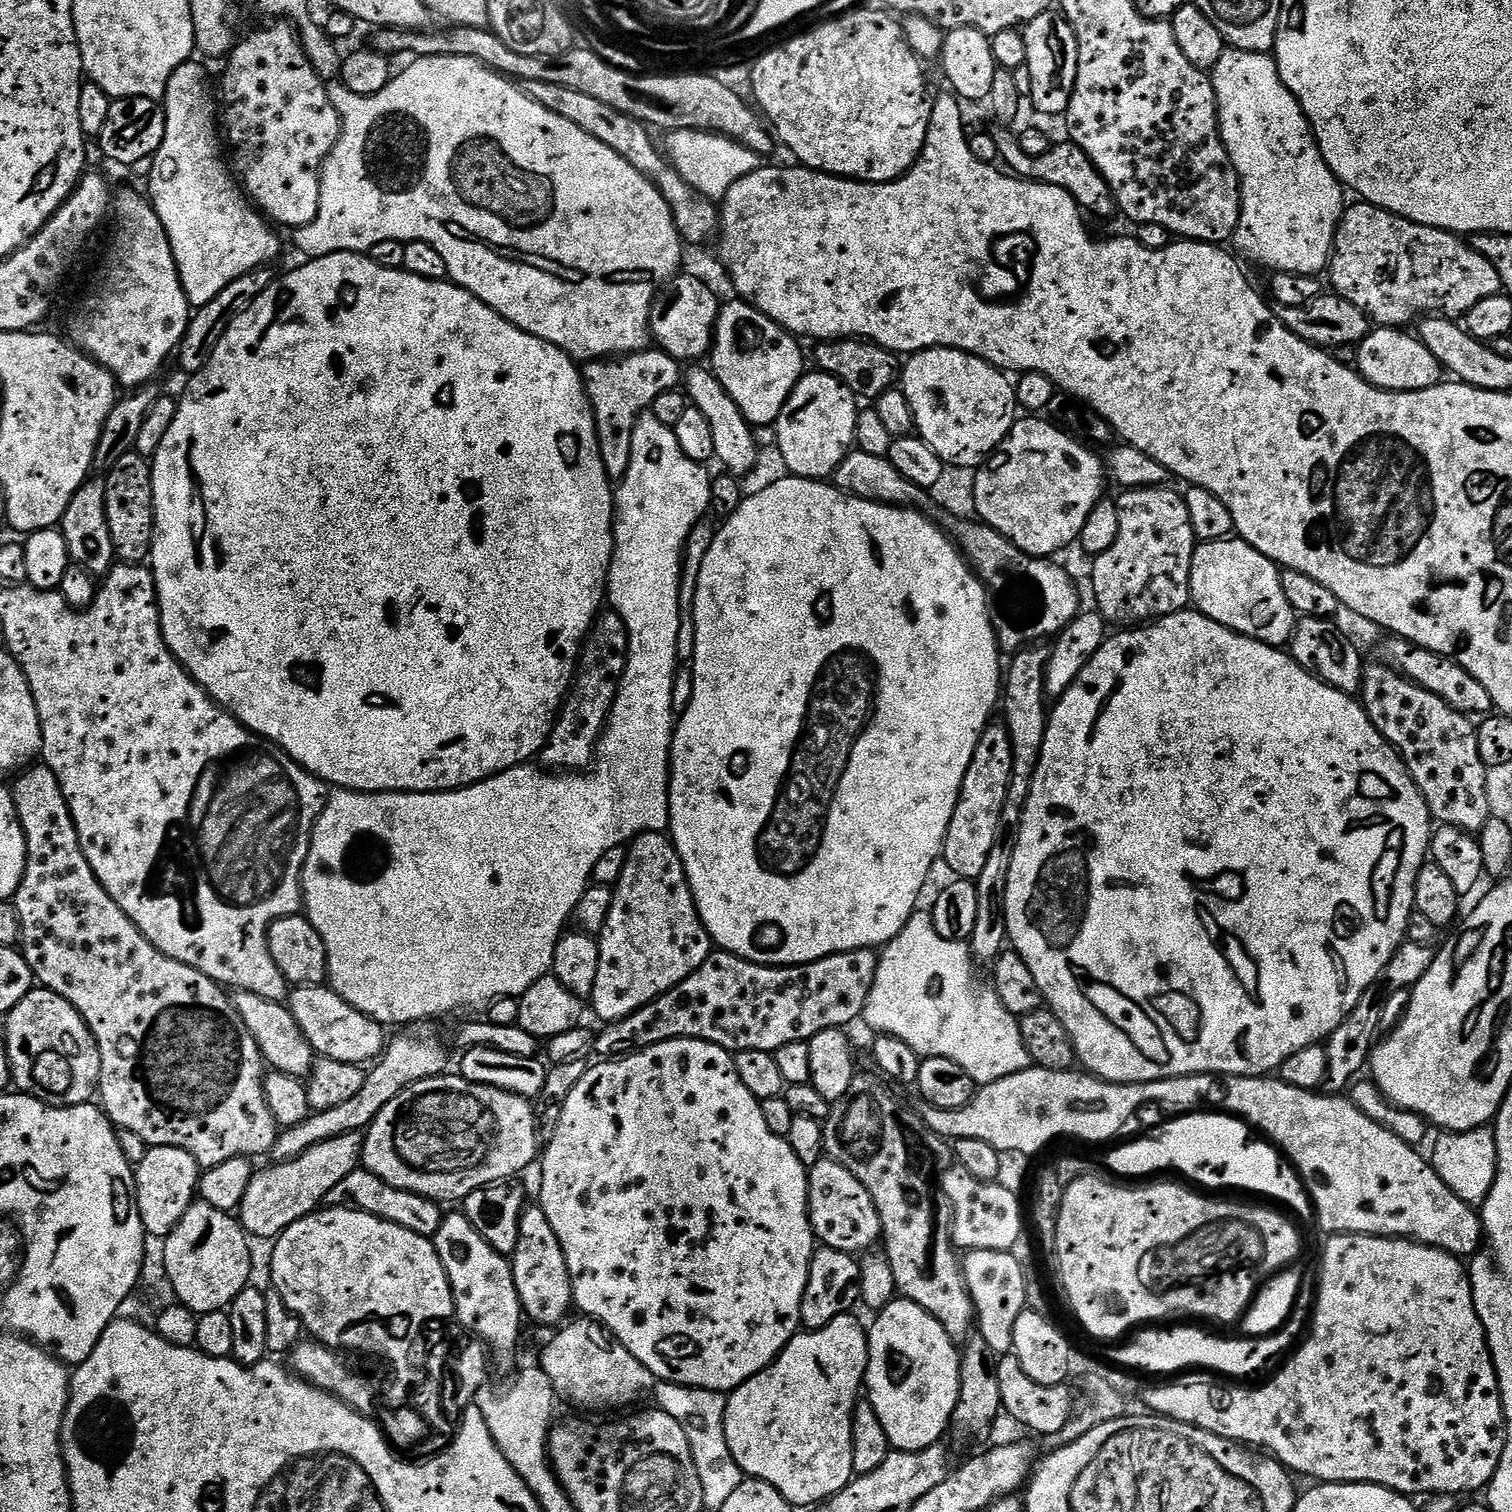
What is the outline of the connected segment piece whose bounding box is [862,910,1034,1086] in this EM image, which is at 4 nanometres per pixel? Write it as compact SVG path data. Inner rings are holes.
M917 910L913 912L904 929L891 942L883 945L878 957L877 976L874 978L873 988L870 990L869 1000L862 1017L863 1023L868 1023L875 1031L874 1033L900 1039L921 1058L946 1058L950 1062L958 1062L958 1066L962 1066L962 1070L966 1070L966 1074L970 1074L970 1078L978 1086L998 1082L998 1078L1006 1078L1010 1074L1018 1074L1022 1070L1033 1067L1034 1061L1024 1041L1024 1031L1020 1028L1018 1017L1010 1014L1010 1010L1006 1010L1006 1006L1002 1004L1002 998L996 992L995 987L988 986L988 988L980 989L980 980L976 977L978 964L972 955L971 947L962 940L942 938L942 934L938 934L938 930L934 930L931 911Z

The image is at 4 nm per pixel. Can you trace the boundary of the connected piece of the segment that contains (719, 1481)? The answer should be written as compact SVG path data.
M681 1384L659 1385L659 1411L671 1412L674 1422L686 1430L686 1438L690 1442L690 1450L694 1458L694 1470L698 1470L698 1478L702 1482L702 1494L705 1505L719 1510L726 1506L726 1501L734 1495L734 1490L742 1486L745 1474L734 1462L734 1454L730 1454L730 1446L726 1442L724 1415L728 1405L728 1396L723 1392L711 1392L705 1388L687 1388Z

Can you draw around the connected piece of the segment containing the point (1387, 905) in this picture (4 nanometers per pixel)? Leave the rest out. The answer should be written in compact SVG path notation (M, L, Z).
M1195 610L1161 616L1143 630L1117 632L1120 632L1117 636L1109 635L1094 658L1084 664L1076 681L1055 701L1056 708L1054 704L1048 717L1046 734L1040 747L1040 761L1034 770L1028 801L1024 803L1024 810L1020 814L1020 833L1016 836L1014 858L1010 862L1004 907L1008 940L1022 962L1026 962L1030 974L1034 974L1052 1015L1066 1026L1076 1048L1077 1061L1081 1065L1084 1063L1083 1067L1091 1075L1111 1080L1113 1084L1141 1084L1151 1080L1165 1080L1171 1076L1193 1076L1199 1072L1221 1076L1268 1076L1275 1073L1282 1062L1286 1062L1286 1058L1298 1054L1298 1050L1327 1041L1332 1031L1344 1023L1348 1015L1359 1006L1360 999L1379 981L1390 960L1401 944L1405 943L1408 923L1416 906L1414 882L1430 856L1434 831L1432 815L1428 812L1424 795L1408 773L1404 759L1378 731L1374 722L1370 722L1363 703L1307 672L1283 647L1238 634Z

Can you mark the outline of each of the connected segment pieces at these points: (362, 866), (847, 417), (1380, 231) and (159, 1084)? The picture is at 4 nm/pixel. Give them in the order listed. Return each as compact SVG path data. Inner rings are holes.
M650 414L636 417L636 424L632 428L630 466L626 470L624 479L619 481L618 487L614 492L614 519L612 521L614 550L612 551L612 564L608 568L608 590L606 593L606 600L610 605L611 611L616 612L624 619L624 625L628 631L628 661L624 667L622 678L620 679L620 689L614 698L612 709L608 712L608 721L604 723L604 730L600 733L600 738L596 742L596 755L590 765L590 770L585 771L583 774L576 770L569 771L567 774L546 774L543 767L535 766L536 768L532 768L533 765L527 763L520 764L517 768L511 768L505 772L494 774L485 780L479 780L478 783L471 784L465 788L458 788L455 792L349 792L347 790L336 790L329 795L328 803L325 804L322 814L316 819L316 825L312 828L310 850L308 851L306 862L304 863L304 878L302 881L304 886L304 908L306 909L306 919L314 926L314 930L318 930L318 934L326 946L326 954L328 955L327 983L343 1000L350 1002L350 1006L354 1006L362 1014L366 1014L370 1019L377 1020L380 1024L385 1026L391 1026L391 1024L400 1024L396 1026L407 1026L417 1022L431 1021L433 1018L436 1018L432 1016L444 1016L447 1012L458 1011L459 1008L481 1007L480 1009L483 1009L498 998L506 998L507 996L519 998L523 996L526 990L530 990L530 986L534 986L534 982L538 982L543 976L549 975L556 943L558 943L561 936L564 935L566 929L569 927L578 902L582 898L582 894L593 883L592 871L594 870L595 864L598 863L598 858L602 858L602 854L606 854L606 850L614 850L615 848L627 845L644 832L668 832L668 774L672 756L672 729L674 727L674 712L672 716L672 691L676 688L676 668L678 668L676 646L678 644L679 630L679 586L681 567L685 556L686 545L689 543L689 541L687 541L688 535L691 534L692 527L703 518L704 511L707 513L712 507L711 484L713 477L710 473L708 474L708 470L709 469L705 467L705 465L694 462L690 458L686 458L686 454L682 454L682 446L678 446L678 438L673 429L667 428L662 422L658 422L658 418L654 418Z
M819 370L801 376L774 425L774 445L782 452L791 475L821 482L835 477L838 466L842 466L853 447L858 428L857 405L853 392L837 376Z
M1356 202L1356 205L1345 207L1344 216L1340 219L1340 225L1336 231L1336 246L1332 249L1330 257L1330 273L1332 272L1332 284L1337 293L1344 299L1354 302L1354 306L1358 306L1358 310L1362 310L1364 315L1371 318L1377 325L1386 328L1404 328L1408 323L1419 321L1425 314L1439 314L1449 318L1463 318L1467 316L1468 311L1474 306L1478 306L1478 302L1482 302L1482 298L1490 298L1491 296L1501 295L1502 285L1498 278L1498 270L1494 270L1487 258L1482 254L1478 254L1473 250L1471 243L1464 244L1459 235L1443 232L1440 228L1431 228L1430 226L1422 226L1415 224L1413 220L1407 220L1401 216L1395 216L1392 212L1382 210L1378 206L1367 202Z
M32 766L21 771L11 781L13 784L10 784L12 801L24 831L26 854L28 855L24 877L14 897L20 919L19 947L22 949L25 962L30 966L35 983L39 987L48 988L54 994L66 998L66 1002L70 1002L70 1006L74 1006L74 1010L78 1010L80 1017L88 1023L88 1029L95 1034L96 1041L100 1043L102 1075L98 1096L99 1099L104 1099L102 1107L107 1112L108 1119L117 1129L138 1134L138 1138L142 1138L151 1147L174 1146L194 1154L194 1158L204 1170L239 1156L245 1158L267 1157L276 1141L278 1125L264 1093L266 1061L263 1053L260 1052L258 1042L248 1032L246 1022L238 1014L233 997L221 985L206 978L206 974L202 974L174 958L162 955L141 934L138 926L134 926L134 922L130 922L130 918L124 913L122 906L118 906L118 902L114 902L114 898L110 898L110 894L106 894L102 882L98 882L94 870L90 870L90 862L86 862L86 854L82 854L82 846L78 842L78 834L74 826L74 818L70 814L70 806L62 794L62 786L58 782L54 770L50 770L46 766L36 767Z

